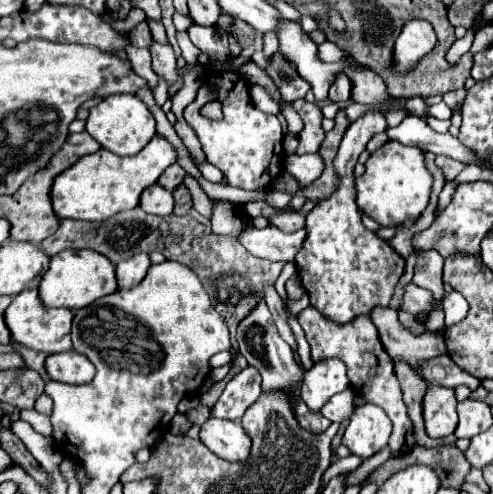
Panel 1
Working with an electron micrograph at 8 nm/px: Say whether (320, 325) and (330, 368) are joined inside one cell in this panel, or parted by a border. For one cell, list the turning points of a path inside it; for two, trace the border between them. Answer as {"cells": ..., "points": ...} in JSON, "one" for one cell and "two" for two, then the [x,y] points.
{"cells":"two","points":[[313,364],[319,363],[324,359],[331,358],[342,361],[347,371],[350,388]]}

